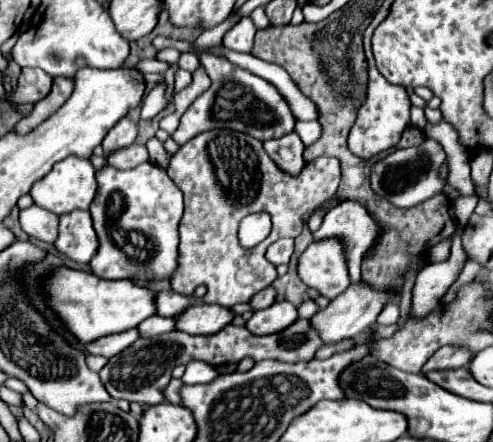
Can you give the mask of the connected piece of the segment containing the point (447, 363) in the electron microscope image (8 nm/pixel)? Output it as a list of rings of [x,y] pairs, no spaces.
[[[443,346],[439,348],[429,362],[425,362],[425,366],[421,368],[421,374],[427,374],[431,370],[449,370],[449,368],[461,368],[467,366],[469,358],[473,354],[465,348],[453,348],[453,346]]]

